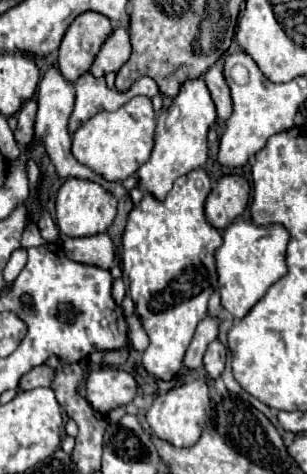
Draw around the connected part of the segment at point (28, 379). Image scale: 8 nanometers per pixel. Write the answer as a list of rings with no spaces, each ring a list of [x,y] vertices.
[[[47,366],[33,368],[31,372],[23,374],[23,378],[19,380],[19,392],[27,392],[27,390],[33,390],[37,386],[49,386],[53,380],[53,374],[55,374],[55,370],[51,370]]]

